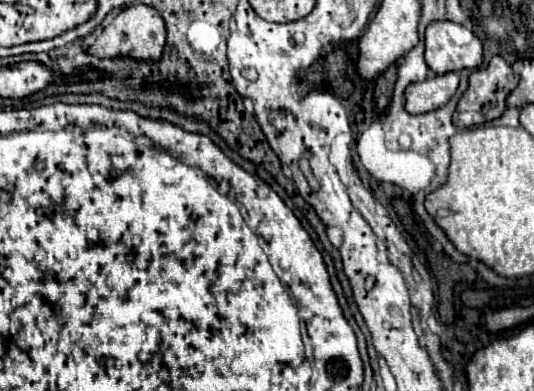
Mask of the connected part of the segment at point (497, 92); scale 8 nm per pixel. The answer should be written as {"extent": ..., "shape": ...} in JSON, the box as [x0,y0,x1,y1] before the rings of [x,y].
{"extent":[454,56,518,128],"shape":[[[494,56],[484,70],[474,70],[470,74],[470,86],[462,94],[462,98],[460,98],[458,106],[456,106],[454,124],[458,128],[470,128],[470,126],[482,124],[482,122],[472,122],[472,120],[494,120],[494,118],[500,118],[502,112],[506,110],[506,96],[516,88],[516,84],[518,84],[518,76],[512,72],[512,68],[500,56]]]}

